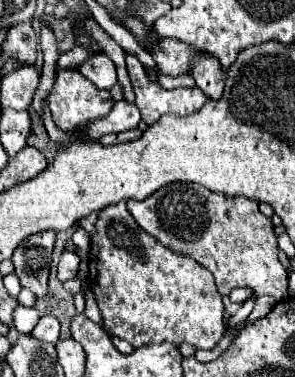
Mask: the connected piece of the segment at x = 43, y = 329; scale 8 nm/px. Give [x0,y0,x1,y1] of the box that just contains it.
[32,316,60,344]

